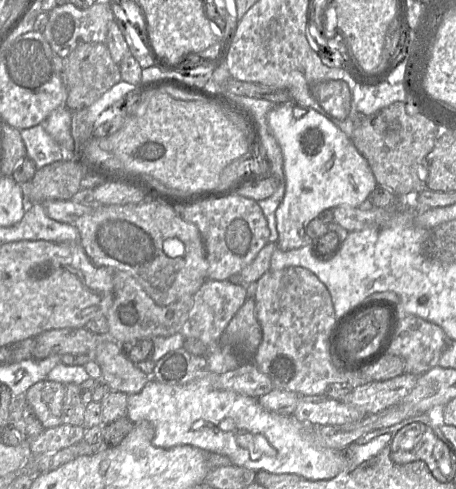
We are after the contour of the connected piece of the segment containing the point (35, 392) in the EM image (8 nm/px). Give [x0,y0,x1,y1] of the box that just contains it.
[25,380,66,429]

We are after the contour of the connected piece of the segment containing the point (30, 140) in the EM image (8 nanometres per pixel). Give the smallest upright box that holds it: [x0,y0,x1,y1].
[20,125,67,169]

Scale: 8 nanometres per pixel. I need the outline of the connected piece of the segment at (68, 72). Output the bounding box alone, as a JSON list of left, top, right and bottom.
[62,43,121,110]

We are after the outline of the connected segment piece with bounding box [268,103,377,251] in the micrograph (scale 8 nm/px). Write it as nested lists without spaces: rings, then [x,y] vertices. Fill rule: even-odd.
[[[295,103],[276,105],[268,113],[268,125],[283,154],[286,180],[283,200],[275,212],[276,245],[282,251],[289,251],[308,243],[305,228],[321,211],[339,205],[358,208],[377,182],[351,139],[318,111]]]

